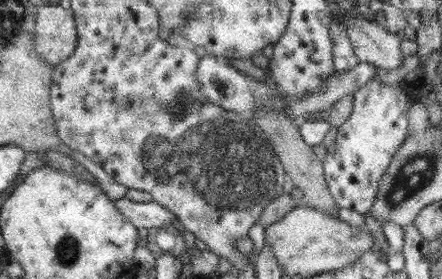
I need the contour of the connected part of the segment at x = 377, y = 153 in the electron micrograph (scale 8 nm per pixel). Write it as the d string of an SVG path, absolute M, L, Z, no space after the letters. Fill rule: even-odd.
M373 78L352 92L352 111L349 117L341 125L336 127L335 141L325 151L322 163L327 190L330 192L337 207L360 214L361 216L371 210L373 197L375 197L377 188L379 188L379 178L385 174L386 168L389 166L395 151L405 141L407 131L403 87L405 87L405 84L402 82L398 86L392 87L385 86L382 82Z

